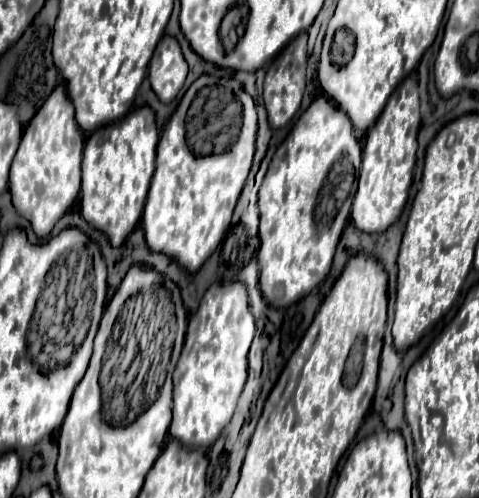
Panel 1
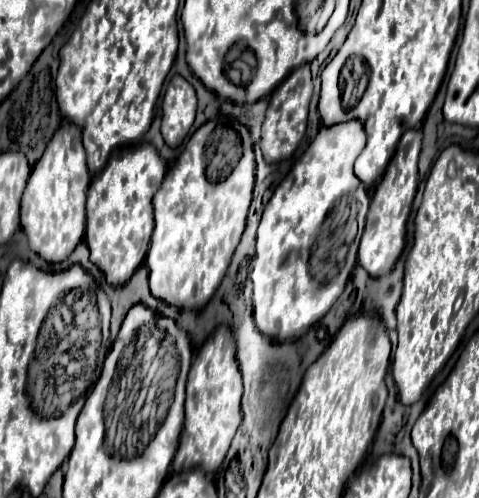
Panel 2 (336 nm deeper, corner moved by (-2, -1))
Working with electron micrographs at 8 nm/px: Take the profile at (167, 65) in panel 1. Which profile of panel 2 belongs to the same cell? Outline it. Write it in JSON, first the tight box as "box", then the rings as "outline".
{"box":[161,74,197,148],"outline":[[[175,74],[163,96],[163,118],[161,118],[161,134],[167,146],[177,148],[187,136],[193,120],[195,120],[197,96],[193,86],[179,74]]]}

